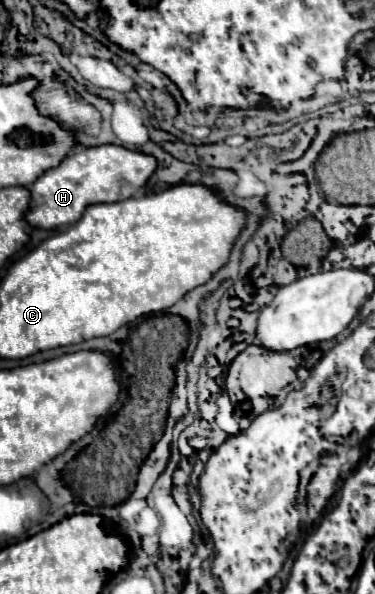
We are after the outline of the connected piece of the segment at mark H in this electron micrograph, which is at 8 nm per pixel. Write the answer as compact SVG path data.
M107 144L93 148L75 148L59 166L43 172L31 186L27 186L31 202L25 212L25 222L33 228L37 226L43 230L75 224L83 216L83 210L91 204L121 202L137 196L155 168L157 162L153 156L131 152L123 146Z

